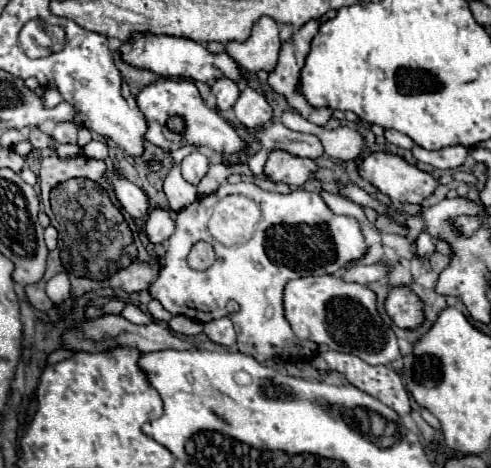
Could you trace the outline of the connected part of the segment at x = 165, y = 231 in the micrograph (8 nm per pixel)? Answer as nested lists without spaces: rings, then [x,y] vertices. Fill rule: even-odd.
[[[151,210],[149,218],[147,218],[147,226],[145,226],[145,234],[149,238],[149,242],[153,244],[163,244],[175,230],[175,222],[171,218],[171,214],[167,210]]]

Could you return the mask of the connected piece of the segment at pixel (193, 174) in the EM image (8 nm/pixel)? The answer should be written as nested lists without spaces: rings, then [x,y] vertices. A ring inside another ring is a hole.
[[[199,150],[191,152],[191,154],[185,156],[183,162],[181,162],[181,176],[183,176],[189,184],[193,184],[193,186],[197,186],[197,184],[201,182],[201,178],[207,174],[207,170],[209,170],[209,160],[207,160],[207,156],[205,156],[203,152],[199,152]]]

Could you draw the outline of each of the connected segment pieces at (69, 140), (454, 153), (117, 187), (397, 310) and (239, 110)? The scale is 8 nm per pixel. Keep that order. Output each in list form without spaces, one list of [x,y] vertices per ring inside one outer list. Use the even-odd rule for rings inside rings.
[[[61,122],[51,126],[49,136],[57,142],[57,144],[75,144],[77,142],[77,126],[71,122]]]
[[[413,146],[411,154],[419,162],[429,164],[433,168],[453,170],[453,168],[459,168],[465,162],[465,158],[469,154],[469,148],[465,148],[465,146],[447,146],[447,148],[441,148],[441,150],[425,150],[421,146]]]
[[[107,158],[107,160],[105,160],[105,166],[107,166],[105,178],[107,178],[107,182],[113,186],[113,192],[115,192],[115,196],[117,196],[119,206],[121,206],[127,214],[131,214],[131,218],[143,218],[143,216],[149,212],[149,198],[145,196],[145,192],[143,192],[137,184],[129,182],[125,176],[121,176],[121,174],[115,170],[113,160]]]
[[[393,288],[385,308],[399,328],[417,328],[423,322],[423,304],[409,288]]]
[[[245,88],[233,108],[235,118],[247,126],[247,128],[257,128],[273,120],[273,110],[267,104],[265,96],[255,92],[253,88]]]

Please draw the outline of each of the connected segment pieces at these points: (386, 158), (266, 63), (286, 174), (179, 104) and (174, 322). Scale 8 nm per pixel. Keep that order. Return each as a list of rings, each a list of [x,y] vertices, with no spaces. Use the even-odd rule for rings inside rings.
[[[389,152],[365,156],[361,160],[361,176],[393,202],[401,204],[421,204],[437,188],[431,174],[409,166],[403,158]]]
[[[263,16],[255,26],[245,42],[229,42],[227,54],[247,72],[273,72],[273,66],[277,66],[281,40],[279,40],[279,28],[277,22]]]
[[[273,150],[265,162],[263,174],[275,184],[289,184],[299,188],[309,180],[313,170],[317,170],[317,166],[311,158],[299,158],[283,150]]]
[[[161,78],[161,80],[157,80],[151,86],[141,90],[141,94],[137,96],[137,106],[145,114],[145,120],[149,124],[145,140],[159,146],[165,152],[173,152],[185,144],[191,144],[197,148],[209,148],[209,150],[219,152],[219,154],[239,154],[239,152],[247,150],[247,146],[249,146],[231,124],[227,124],[215,110],[209,110],[205,106],[205,102],[199,96],[199,90],[189,80],[175,82],[170,78]],[[171,116],[181,116],[185,120],[187,130],[183,134],[173,134],[167,130],[165,122]]]
[[[173,316],[169,320],[169,328],[179,332],[179,334],[199,334],[203,330],[203,324],[185,316]]]

